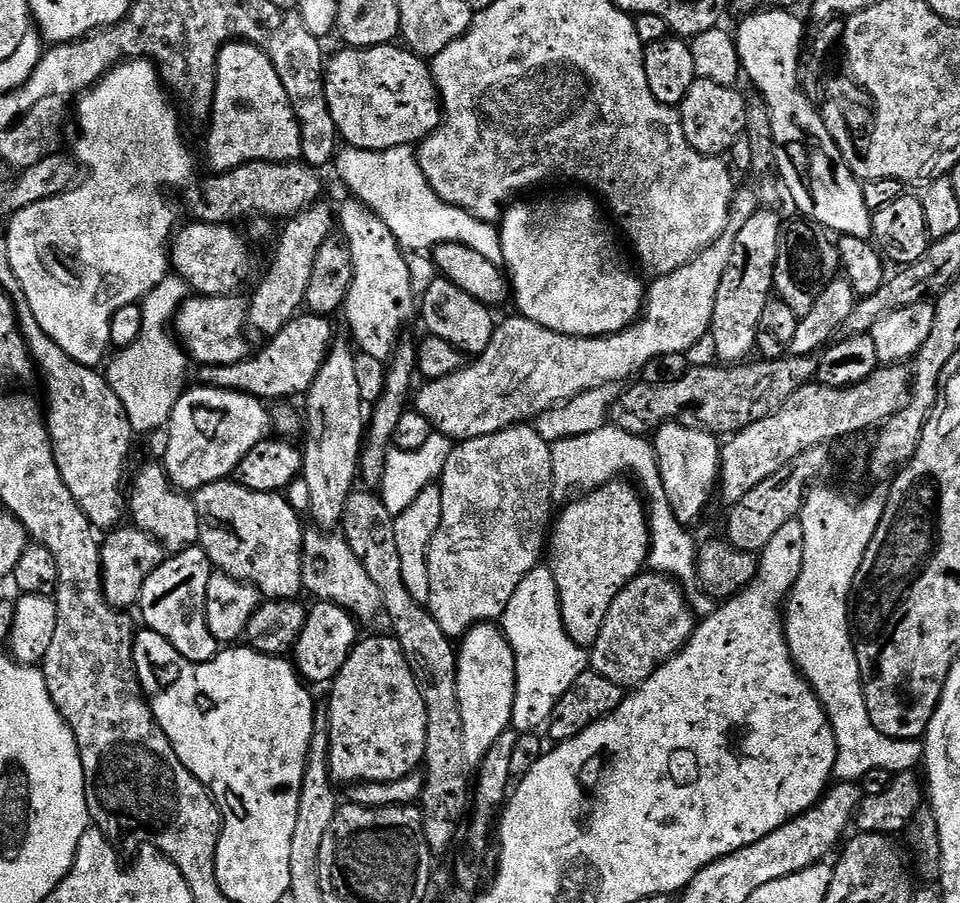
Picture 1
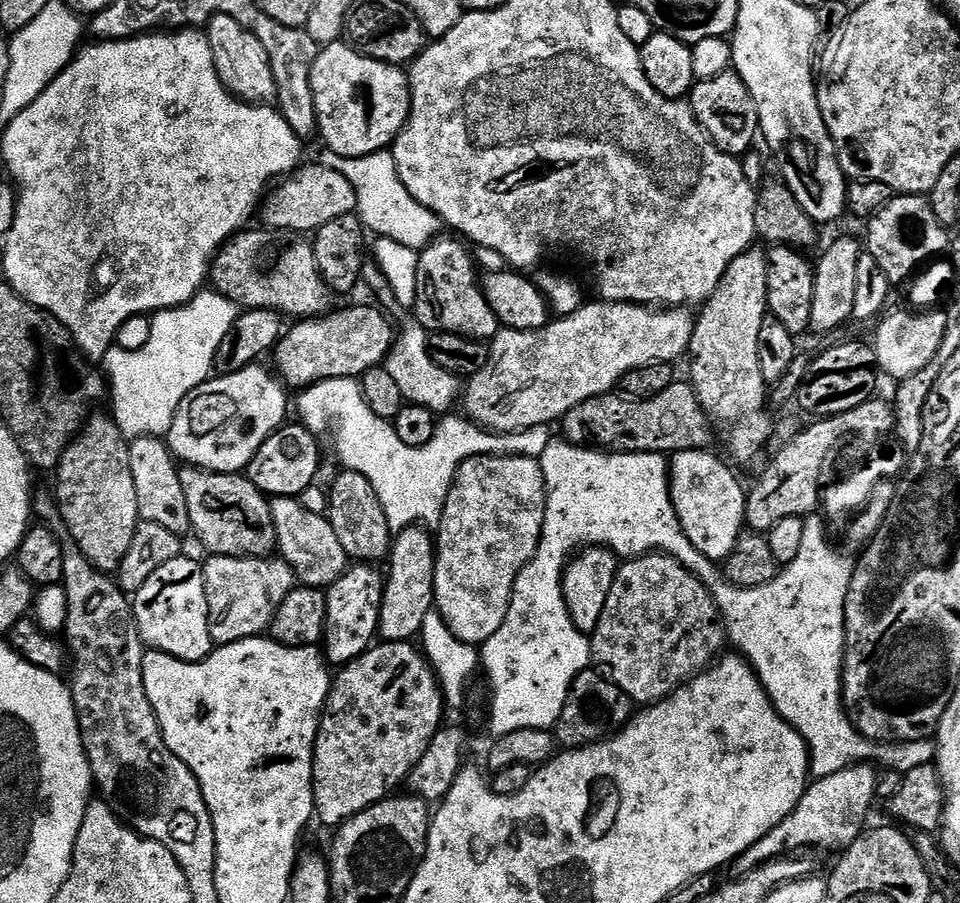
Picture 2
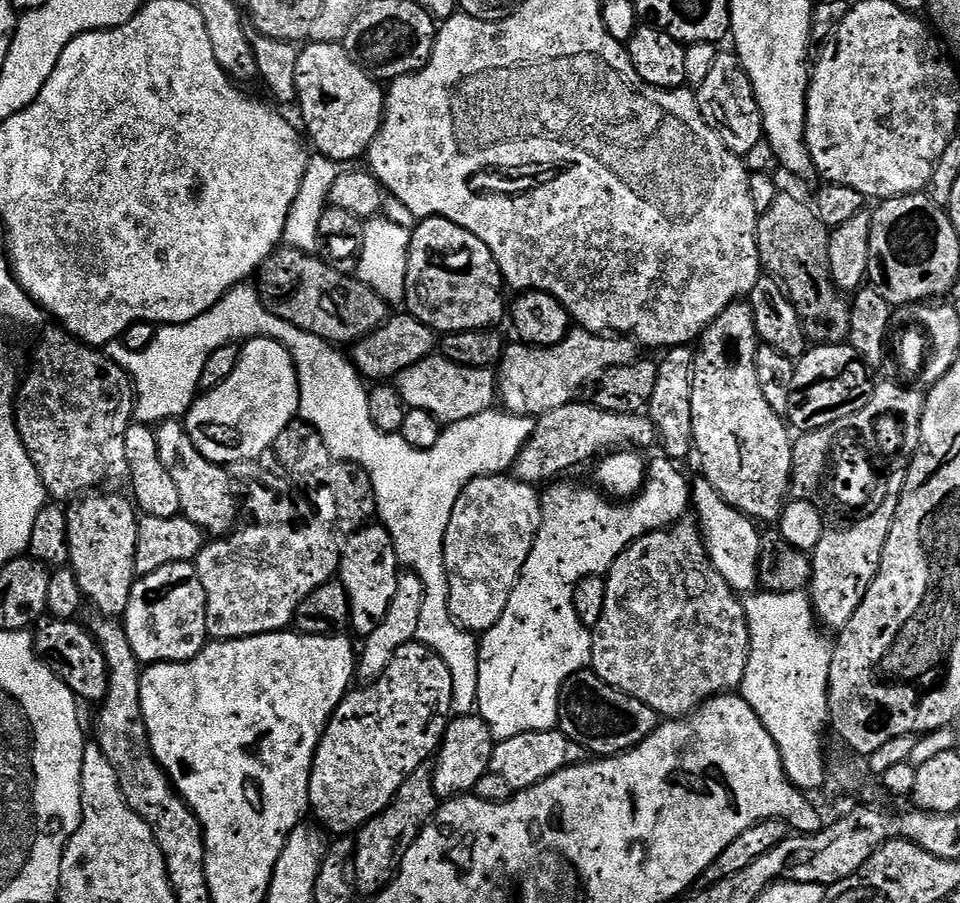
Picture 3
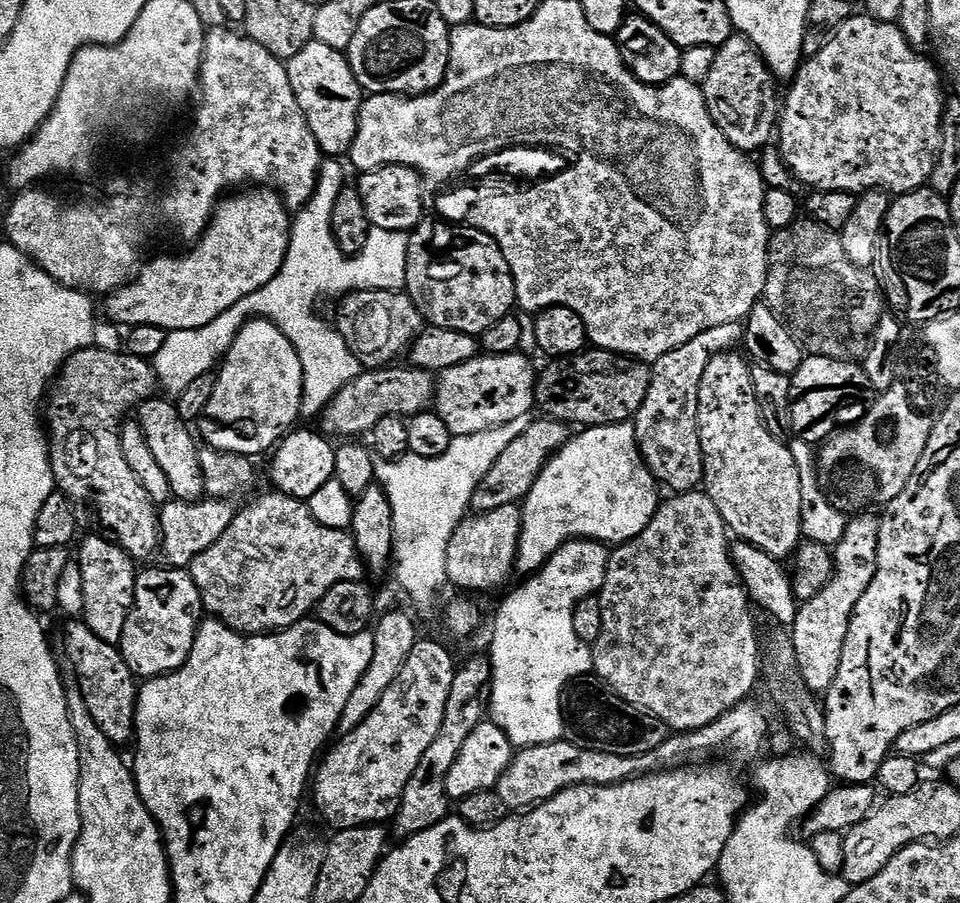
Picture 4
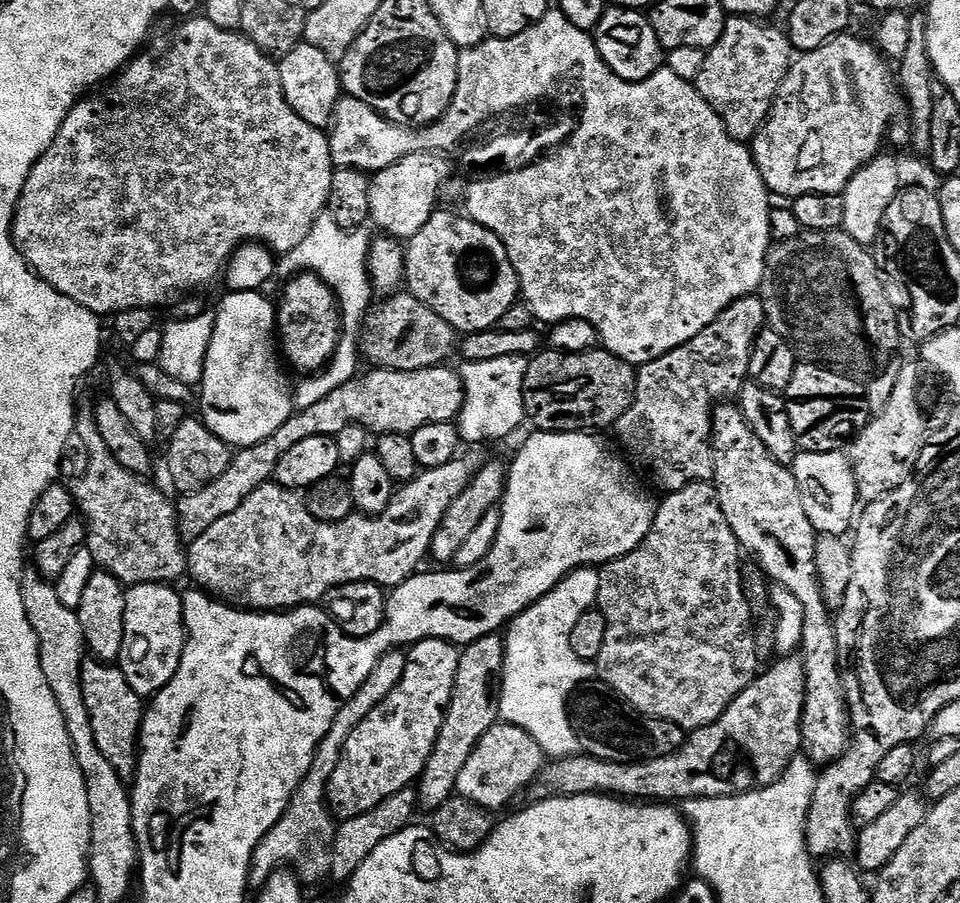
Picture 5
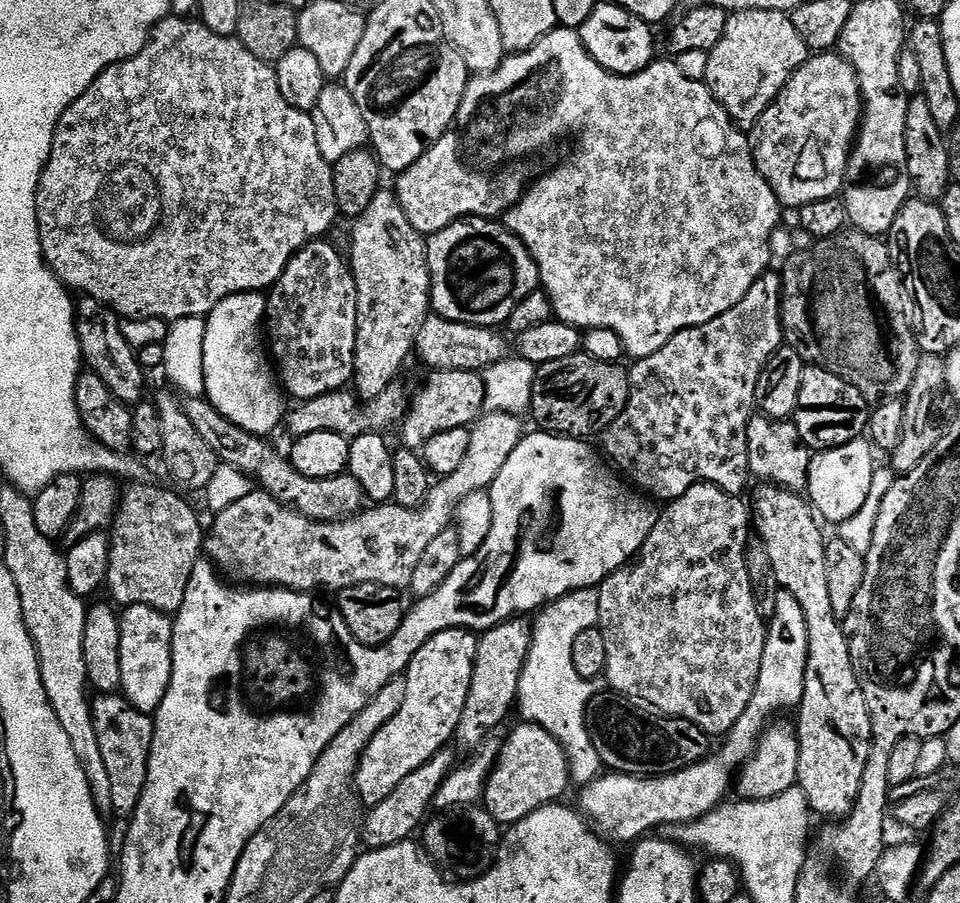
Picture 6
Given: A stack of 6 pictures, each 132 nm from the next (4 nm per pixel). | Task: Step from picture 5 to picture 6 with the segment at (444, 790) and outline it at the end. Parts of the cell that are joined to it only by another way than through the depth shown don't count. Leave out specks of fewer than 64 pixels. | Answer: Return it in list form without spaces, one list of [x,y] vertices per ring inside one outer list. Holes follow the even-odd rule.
[[[528,618],[503,620],[487,629],[478,639],[478,650],[474,658],[474,674],[470,682],[470,694],[466,698],[466,710],[458,722],[454,744],[461,752],[471,753],[485,743],[484,740],[508,715],[513,715],[518,701],[518,682],[526,666],[526,658],[532,645],[533,621]]]

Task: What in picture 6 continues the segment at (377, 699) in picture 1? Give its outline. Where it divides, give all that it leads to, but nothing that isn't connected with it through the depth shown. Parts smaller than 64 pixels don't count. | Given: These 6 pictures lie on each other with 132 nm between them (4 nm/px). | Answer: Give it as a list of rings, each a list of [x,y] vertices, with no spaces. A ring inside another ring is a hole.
[[[451,628],[434,634],[434,638],[430,638],[418,654],[414,654],[403,677],[406,699],[398,714],[394,714],[394,718],[390,718],[390,722],[386,722],[386,726],[370,738],[370,746],[366,746],[360,759],[356,771],[356,792],[360,795],[361,804],[373,806],[389,798],[414,770],[453,743],[462,710],[466,710],[477,650],[475,631]]]

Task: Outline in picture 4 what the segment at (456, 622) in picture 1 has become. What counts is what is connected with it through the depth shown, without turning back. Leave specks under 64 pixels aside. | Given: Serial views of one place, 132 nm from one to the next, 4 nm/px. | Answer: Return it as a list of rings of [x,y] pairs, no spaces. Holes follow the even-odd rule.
[[[511,504],[498,506],[498,510],[472,514],[464,519],[454,530],[454,538],[450,538],[450,550],[446,550],[448,584],[461,588],[464,594],[492,592],[502,587],[516,567],[523,517],[523,511]]]

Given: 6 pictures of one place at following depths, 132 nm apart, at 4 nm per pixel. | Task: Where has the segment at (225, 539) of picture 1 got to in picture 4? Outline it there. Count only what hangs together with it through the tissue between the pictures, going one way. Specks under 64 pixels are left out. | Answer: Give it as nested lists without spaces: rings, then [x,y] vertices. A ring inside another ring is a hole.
[[[153,398],[145,400],[138,408],[138,419],[146,443],[158,461],[158,467],[166,473],[173,497],[178,500],[198,500],[204,496],[204,479],[200,465],[200,448],[193,429],[179,418],[179,412],[171,399]],[[140,412],[140,413],[139,413]],[[192,432],[193,436],[192,437]],[[196,440],[197,444],[196,444]]]

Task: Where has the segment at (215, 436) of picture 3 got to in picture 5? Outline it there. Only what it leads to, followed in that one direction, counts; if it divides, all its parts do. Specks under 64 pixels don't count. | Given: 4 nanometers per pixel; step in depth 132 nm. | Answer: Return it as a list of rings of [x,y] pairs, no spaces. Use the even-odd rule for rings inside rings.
[[[260,290],[227,293],[228,297],[221,302],[220,309],[214,312],[212,346],[208,349],[208,363],[204,366],[204,378],[198,388],[198,400],[200,396],[200,404],[204,407],[204,424],[236,450],[253,448],[258,442],[270,438],[270,434],[274,434],[274,430],[283,426],[294,411],[294,388],[293,385],[288,385],[282,352],[278,347],[278,308],[273,301],[271,304],[264,294]]]

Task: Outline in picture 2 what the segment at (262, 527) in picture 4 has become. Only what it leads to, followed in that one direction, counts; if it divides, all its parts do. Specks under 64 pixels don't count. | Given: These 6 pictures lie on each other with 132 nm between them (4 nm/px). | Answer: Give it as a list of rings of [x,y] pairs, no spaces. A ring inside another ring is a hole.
[[[213,556],[203,561],[206,606],[213,645],[223,646],[267,633],[286,594],[298,581],[285,560],[262,556]]]

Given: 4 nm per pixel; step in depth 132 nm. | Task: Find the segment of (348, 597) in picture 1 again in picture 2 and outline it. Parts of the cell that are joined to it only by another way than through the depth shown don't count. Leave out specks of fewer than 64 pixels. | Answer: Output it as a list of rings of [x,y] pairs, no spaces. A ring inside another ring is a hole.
[[[273,496],[270,503],[279,559],[291,566],[292,573],[303,587],[326,590],[350,566],[346,550],[342,550],[338,543],[327,515],[306,510],[300,499],[294,496]]]

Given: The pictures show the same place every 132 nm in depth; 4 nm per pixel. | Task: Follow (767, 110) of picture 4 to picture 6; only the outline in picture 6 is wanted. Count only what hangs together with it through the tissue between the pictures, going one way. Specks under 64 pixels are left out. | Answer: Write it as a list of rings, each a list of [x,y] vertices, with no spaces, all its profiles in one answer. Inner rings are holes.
[[[742,10],[733,12],[726,22],[726,30],[718,42],[708,53],[706,78],[704,83],[712,91],[712,96],[726,110],[732,123],[741,129],[751,129],[758,118],[778,98],[778,94],[790,82],[790,78],[808,60],[810,49],[802,38],[802,34],[794,26],[791,15],[774,10]]]

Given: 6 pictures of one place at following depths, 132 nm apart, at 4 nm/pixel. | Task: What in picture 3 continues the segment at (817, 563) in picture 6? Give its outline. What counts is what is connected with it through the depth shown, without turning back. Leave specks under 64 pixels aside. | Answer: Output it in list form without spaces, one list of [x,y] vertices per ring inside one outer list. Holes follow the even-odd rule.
[[[735,302],[729,305],[710,322],[698,345],[700,349],[695,349],[692,365],[692,443],[695,455],[700,455],[700,464],[704,467],[703,479],[708,480],[725,502],[742,515],[756,522],[779,521],[790,492],[794,440],[791,435],[788,437],[790,428],[785,417],[770,410],[770,402],[762,398],[762,386],[758,386],[758,337],[751,303]]]

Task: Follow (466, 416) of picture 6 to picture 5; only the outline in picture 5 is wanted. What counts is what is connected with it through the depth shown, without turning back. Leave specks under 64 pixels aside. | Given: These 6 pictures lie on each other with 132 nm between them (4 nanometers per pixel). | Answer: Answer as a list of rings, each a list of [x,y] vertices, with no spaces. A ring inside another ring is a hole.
[[[452,366],[426,370],[368,370],[372,372],[338,386],[338,390],[322,398],[322,402],[314,402],[314,406],[293,411],[292,417],[278,430],[274,430],[270,438],[258,442],[253,448],[239,449],[238,455],[226,470],[226,474],[222,474],[222,478],[210,482],[205,488],[181,495],[180,500],[175,501],[181,533],[188,538],[202,536],[210,530],[210,526],[214,526],[228,514],[234,514],[256,490],[275,477],[282,454],[298,446],[298,442],[306,442],[306,438],[334,438],[342,430],[355,424],[361,424],[373,434],[389,432],[407,436],[434,422],[453,423],[465,406],[466,389],[463,375],[457,369],[455,372],[448,367]]]

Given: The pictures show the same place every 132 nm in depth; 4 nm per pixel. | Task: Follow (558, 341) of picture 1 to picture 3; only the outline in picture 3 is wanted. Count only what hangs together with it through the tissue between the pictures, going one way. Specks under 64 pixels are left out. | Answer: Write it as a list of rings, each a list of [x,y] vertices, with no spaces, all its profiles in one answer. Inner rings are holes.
[[[576,326],[562,342],[549,348],[535,348],[523,342],[509,343],[504,359],[498,365],[498,400],[507,411],[516,416],[539,418],[558,406],[566,406],[588,383],[599,381],[612,367],[622,367],[638,360],[635,340],[620,334],[587,332]]]

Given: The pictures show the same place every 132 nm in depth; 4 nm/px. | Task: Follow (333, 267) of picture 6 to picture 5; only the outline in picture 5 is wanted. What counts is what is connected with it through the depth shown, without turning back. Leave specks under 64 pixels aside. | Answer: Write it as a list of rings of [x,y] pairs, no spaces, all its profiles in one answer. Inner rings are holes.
[[[302,272],[291,277],[278,299],[276,322],[278,344],[282,356],[293,364],[300,374],[315,374],[328,367],[342,339],[342,307],[335,289],[312,272]]]

